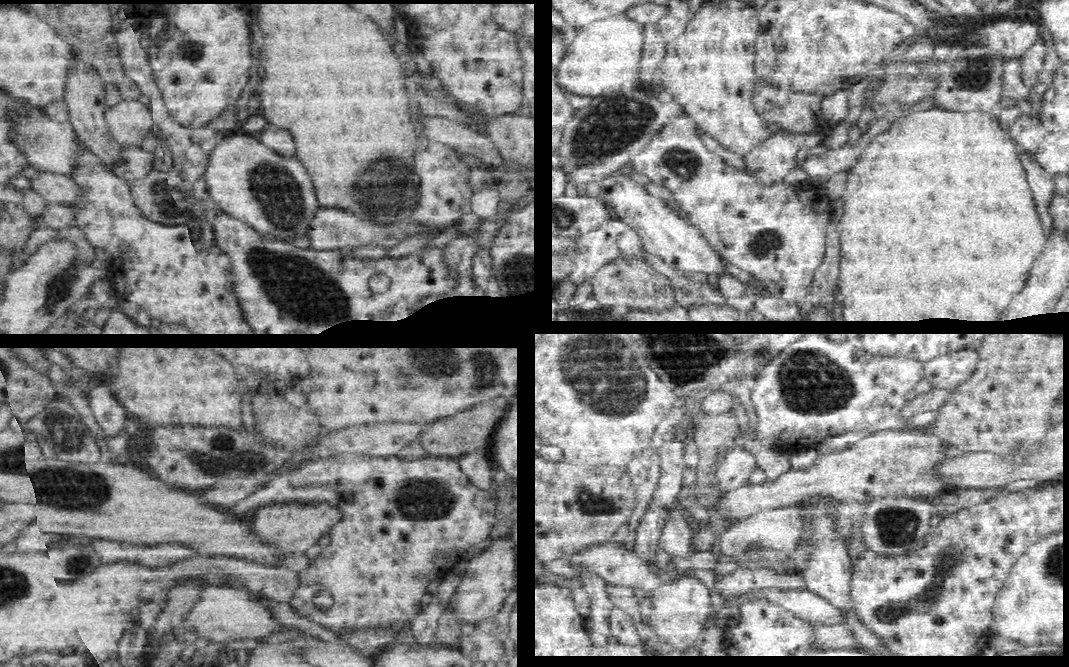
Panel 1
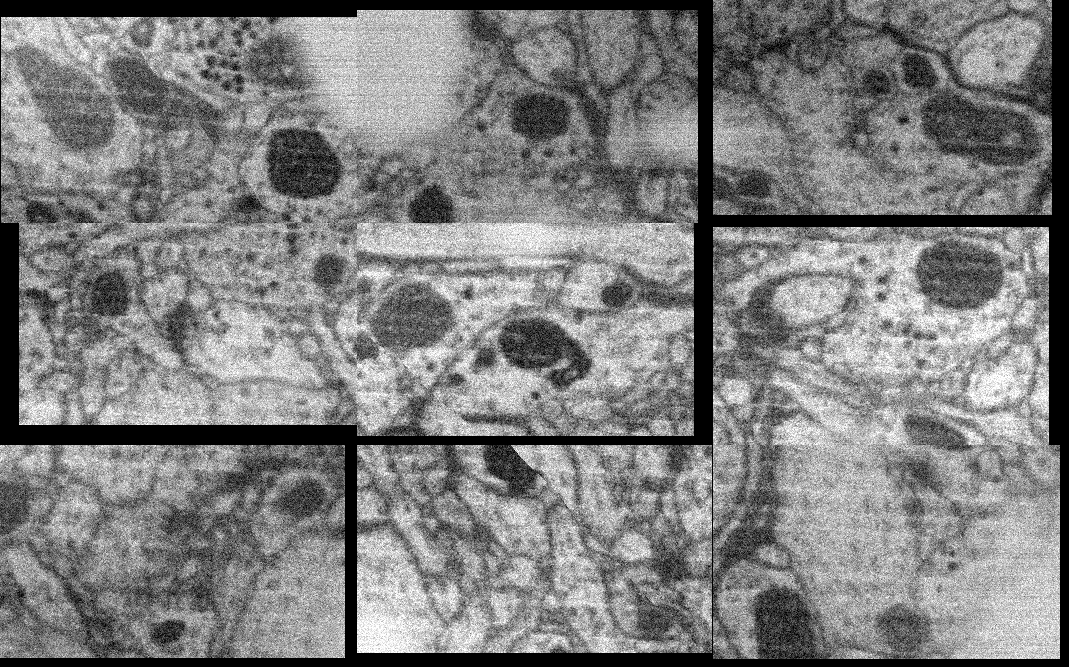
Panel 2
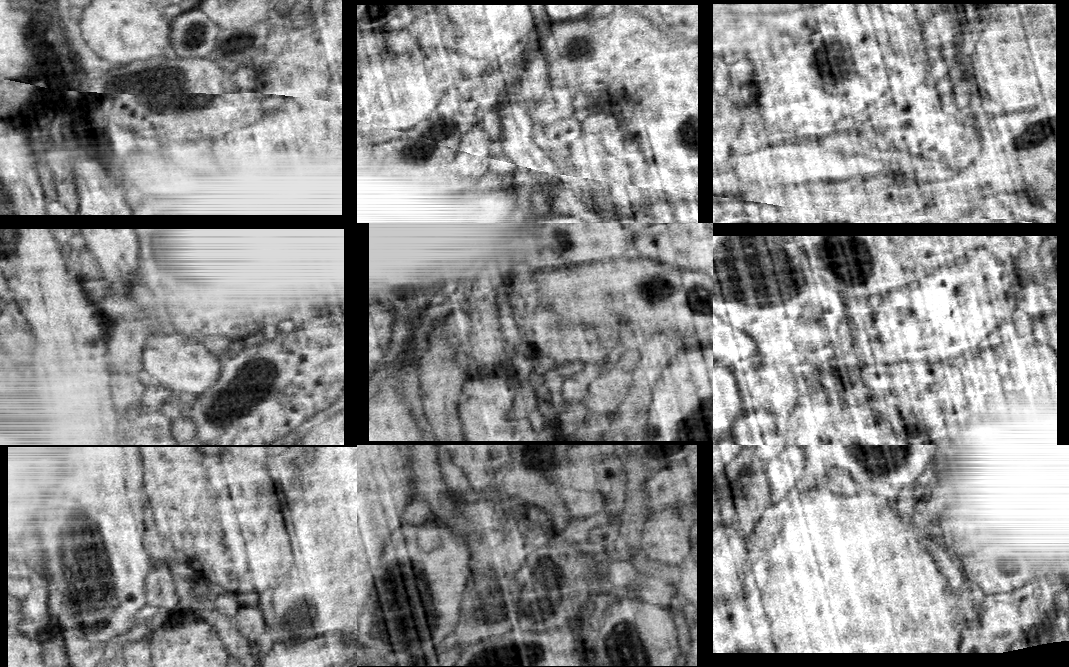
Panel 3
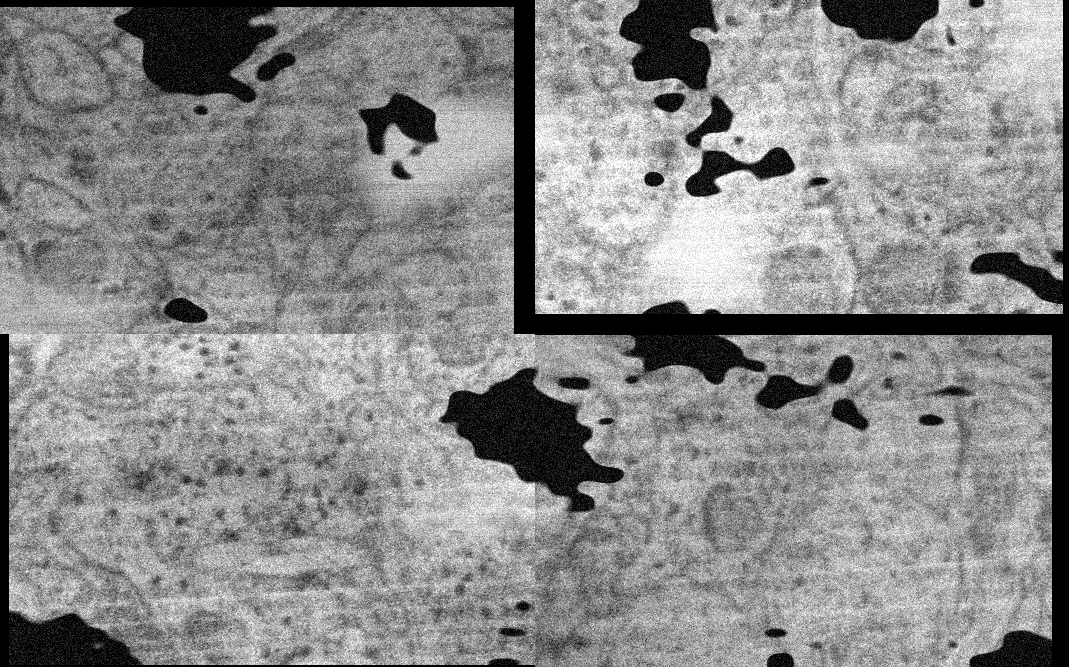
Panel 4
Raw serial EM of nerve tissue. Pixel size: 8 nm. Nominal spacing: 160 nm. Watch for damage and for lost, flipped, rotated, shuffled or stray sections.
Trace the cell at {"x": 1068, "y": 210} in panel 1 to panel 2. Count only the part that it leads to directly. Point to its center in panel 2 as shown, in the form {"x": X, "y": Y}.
{"x": 446, "y": 594}

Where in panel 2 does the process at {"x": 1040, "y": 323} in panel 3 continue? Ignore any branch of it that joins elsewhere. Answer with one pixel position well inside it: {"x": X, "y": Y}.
{"x": 123, "y": 371}

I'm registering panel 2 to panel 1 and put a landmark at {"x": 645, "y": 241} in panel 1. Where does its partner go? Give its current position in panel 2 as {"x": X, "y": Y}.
{"x": 33, "y": 622}

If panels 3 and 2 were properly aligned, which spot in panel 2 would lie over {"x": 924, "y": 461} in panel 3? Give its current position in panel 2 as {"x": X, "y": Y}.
{"x": 254, "y": 520}

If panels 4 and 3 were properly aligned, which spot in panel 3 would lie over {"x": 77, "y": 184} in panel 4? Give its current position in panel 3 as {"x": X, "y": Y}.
{"x": 191, "y": 156}

